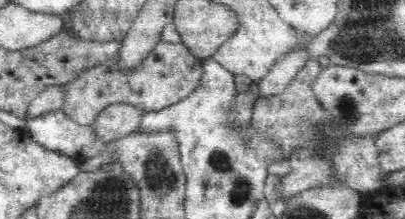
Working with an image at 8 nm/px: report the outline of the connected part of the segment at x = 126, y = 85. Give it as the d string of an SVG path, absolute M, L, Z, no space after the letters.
M164 40L157 43L137 67L128 70L121 70L117 53L105 63L81 70L73 81L64 84L62 110L81 125L93 125L97 115L108 105L121 102L129 102L147 112L161 111L185 99L200 84L203 62L182 43Z

